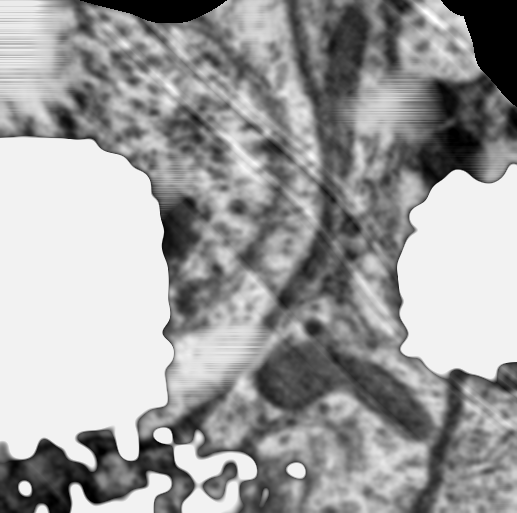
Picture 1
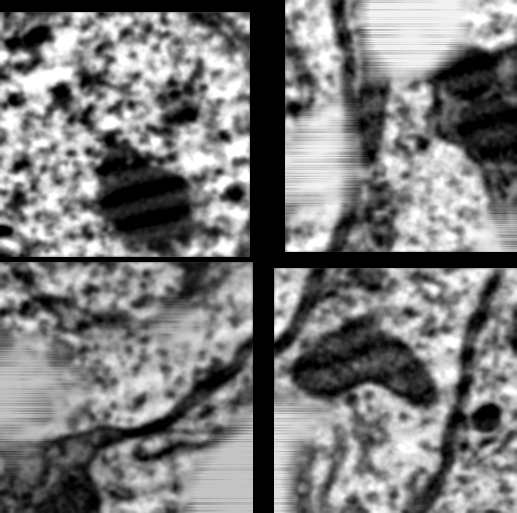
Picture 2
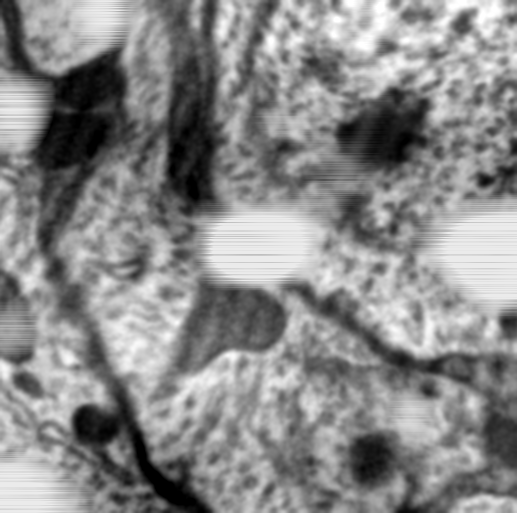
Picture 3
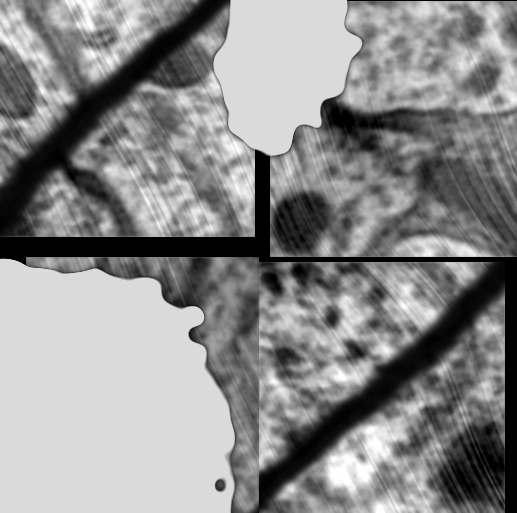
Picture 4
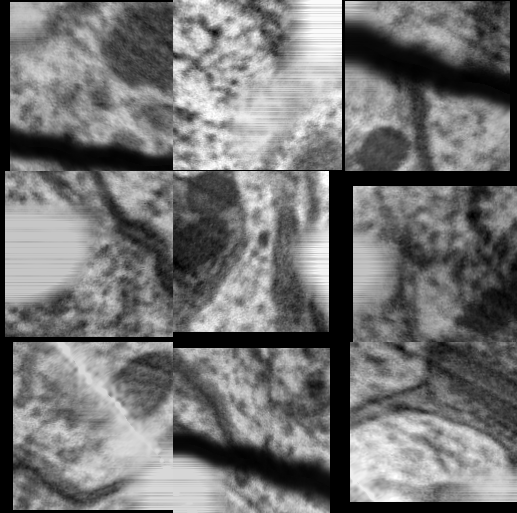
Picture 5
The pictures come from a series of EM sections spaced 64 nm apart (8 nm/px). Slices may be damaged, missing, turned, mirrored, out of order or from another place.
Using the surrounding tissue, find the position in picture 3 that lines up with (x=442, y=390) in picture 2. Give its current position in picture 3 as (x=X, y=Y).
(x=140, y=381)

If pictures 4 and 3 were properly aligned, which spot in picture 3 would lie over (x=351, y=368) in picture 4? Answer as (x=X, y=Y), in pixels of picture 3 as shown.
(x=384, y=64)

